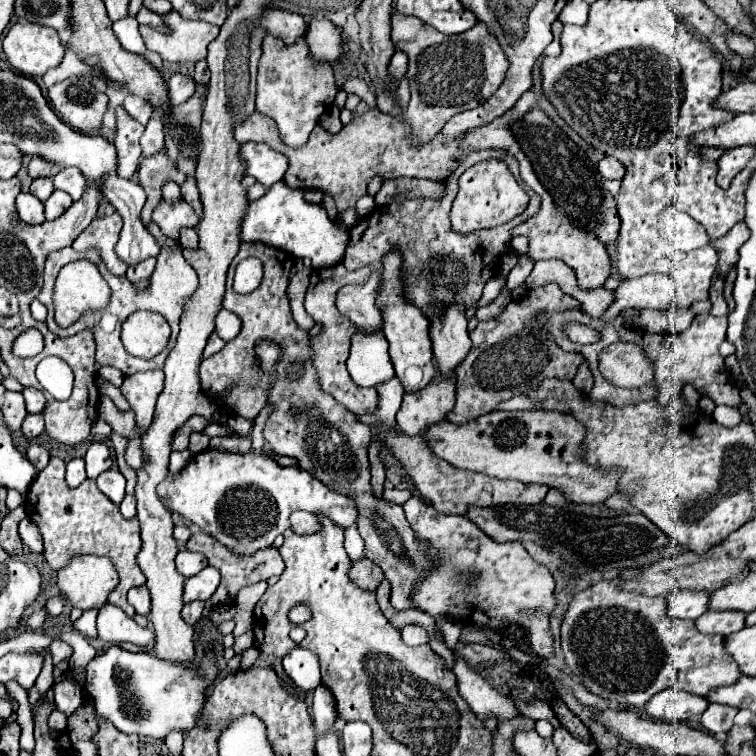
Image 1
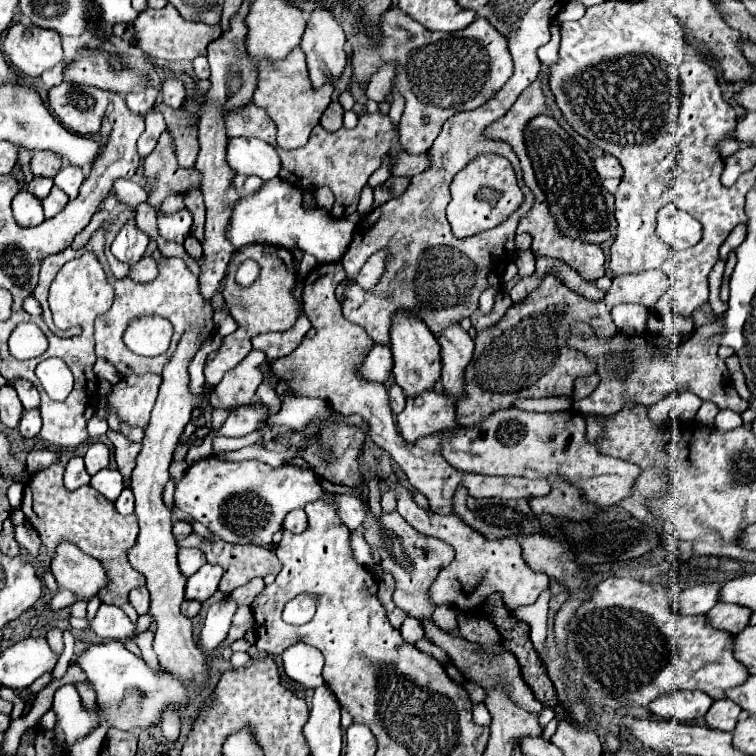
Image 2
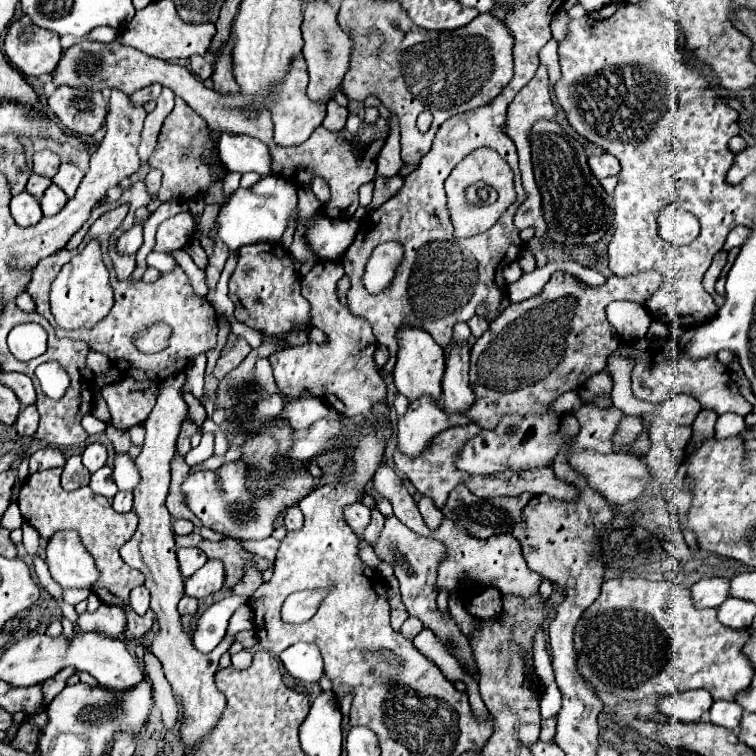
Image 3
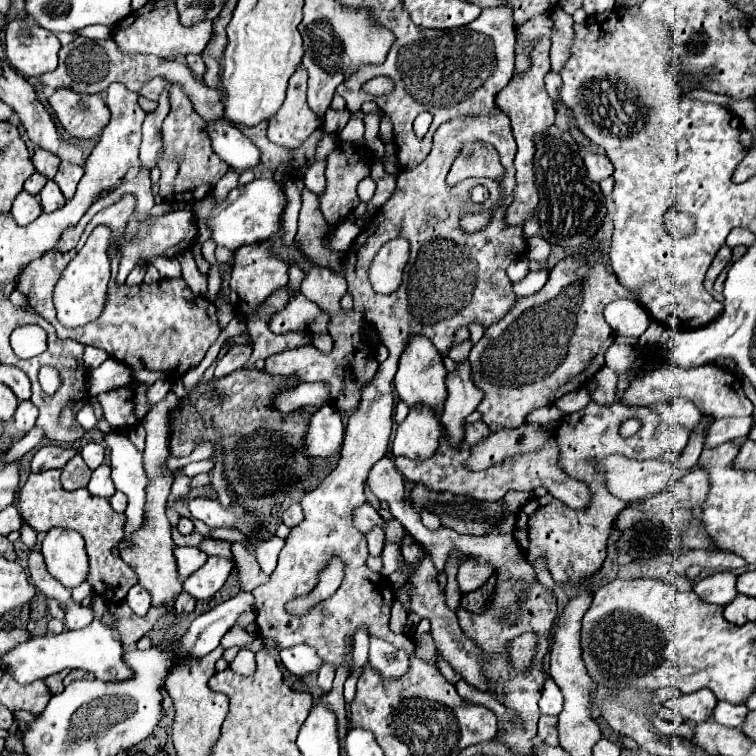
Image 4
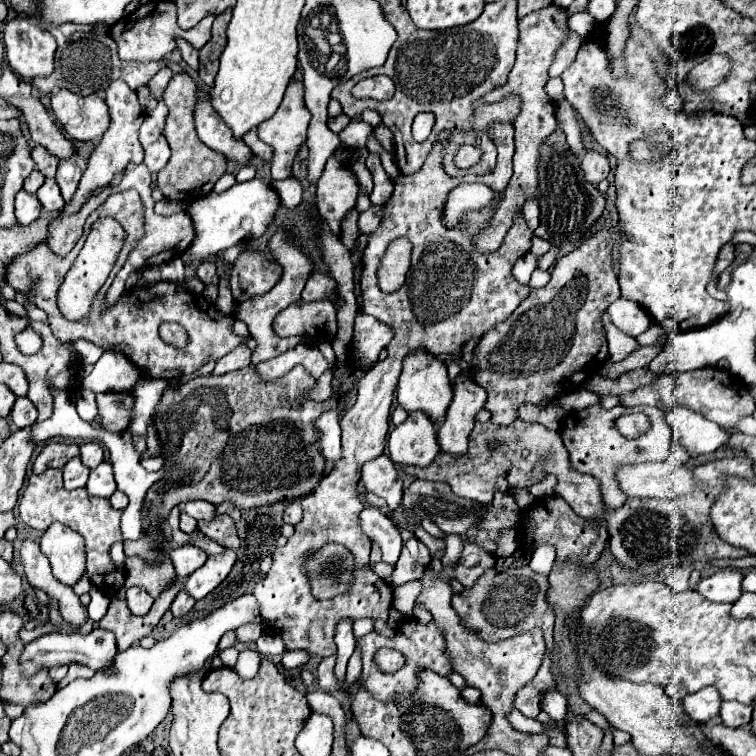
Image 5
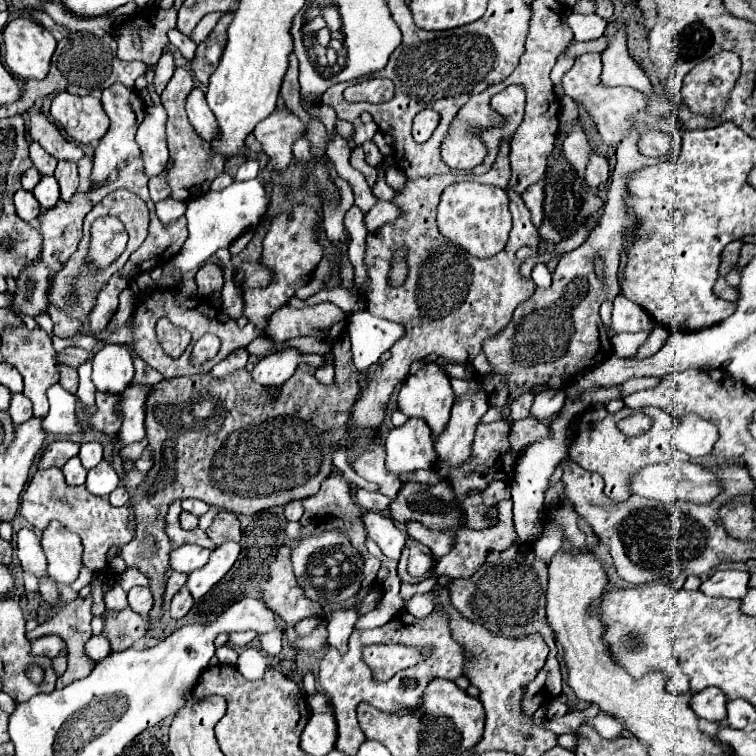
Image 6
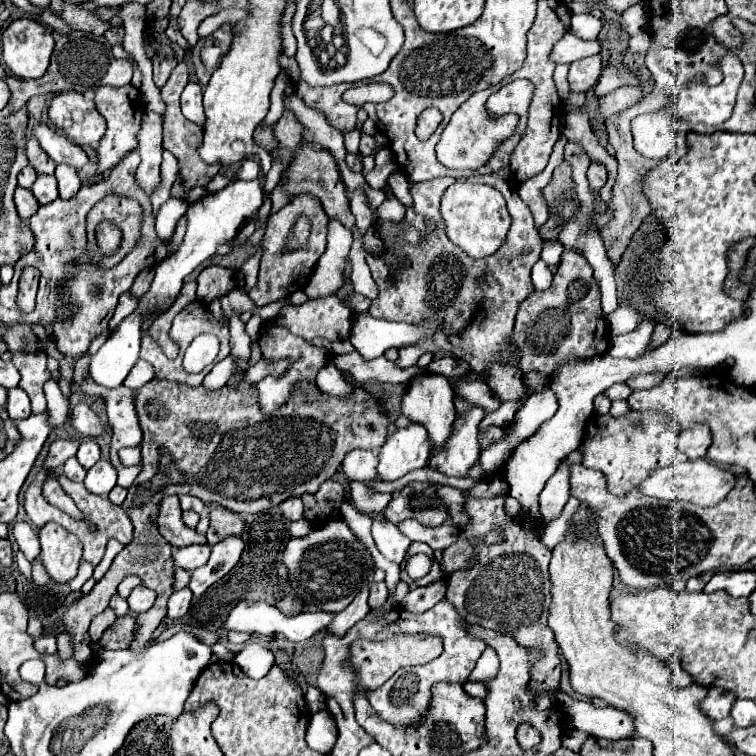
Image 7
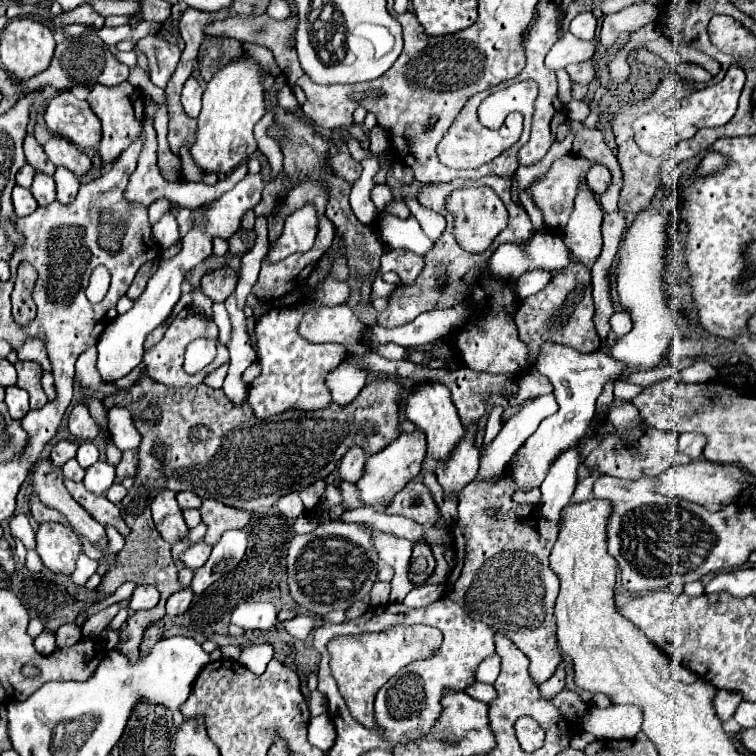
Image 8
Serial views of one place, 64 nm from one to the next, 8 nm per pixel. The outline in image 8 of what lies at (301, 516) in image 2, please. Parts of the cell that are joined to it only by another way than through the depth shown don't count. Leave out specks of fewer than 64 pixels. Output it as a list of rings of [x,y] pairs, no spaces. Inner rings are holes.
[[[292,492],[290,496],[282,496],[278,502],[276,502],[278,510],[286,516],[286,518],[298,518],[300,514],[304,514],[304,506],[302,506],[302,500],[296,492]]]

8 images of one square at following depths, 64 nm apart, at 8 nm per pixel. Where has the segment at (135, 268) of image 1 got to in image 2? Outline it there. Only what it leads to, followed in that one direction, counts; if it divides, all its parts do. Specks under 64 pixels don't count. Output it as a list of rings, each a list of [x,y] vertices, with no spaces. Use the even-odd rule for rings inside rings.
[[[146,256],[144,260],[140,260],[138,264],[131,267],[128,277],[139,283],[152,282],[158,274],[157,264],[152,256]]]

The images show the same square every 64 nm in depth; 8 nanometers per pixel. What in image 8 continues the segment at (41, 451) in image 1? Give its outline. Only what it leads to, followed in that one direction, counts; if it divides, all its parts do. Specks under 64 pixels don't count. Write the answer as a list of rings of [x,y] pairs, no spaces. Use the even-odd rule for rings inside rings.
[[[62,440],[58,444],[52,446],[52,454],[50,454],[50,460],[54,466],[64,466],[70,458],[76,456],[76,450],[78,450],[78,444],[76,442],[68,442],[68,440]]]

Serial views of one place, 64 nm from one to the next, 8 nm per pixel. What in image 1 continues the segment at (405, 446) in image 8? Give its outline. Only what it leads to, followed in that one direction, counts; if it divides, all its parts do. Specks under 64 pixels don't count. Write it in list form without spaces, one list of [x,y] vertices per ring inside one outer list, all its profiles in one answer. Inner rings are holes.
[[[434,376],[428,388],[404,394],[396,414],[398,428],[408,436],[420,434],[420,428],[426,428],[436,420],[446,420],[446,412],[452,410],[454,400],[454,378]]]

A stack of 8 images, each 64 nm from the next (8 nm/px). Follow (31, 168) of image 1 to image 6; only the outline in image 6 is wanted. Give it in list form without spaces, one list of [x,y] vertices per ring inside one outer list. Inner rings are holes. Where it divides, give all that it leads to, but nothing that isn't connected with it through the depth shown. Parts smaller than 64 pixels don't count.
[[[36,142],[30,144],[30,158],[34,162],[34,166],[38,168],[38,172],[42,176],[52,176],[54,174],[54,168],[56,168],[56,158],[50,156],[48,152],[44,152],[44,148]]]

